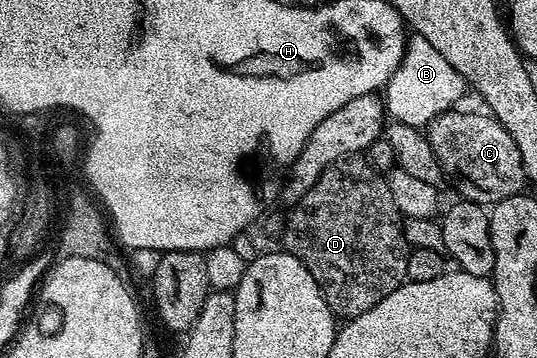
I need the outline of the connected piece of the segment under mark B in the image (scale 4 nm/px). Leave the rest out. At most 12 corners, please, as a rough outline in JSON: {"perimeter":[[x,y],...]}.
{"perimeter":[[408,36],[385,86],[391,121],[416,127],[469,86],[429,39]]}

